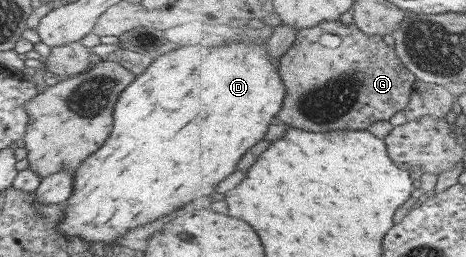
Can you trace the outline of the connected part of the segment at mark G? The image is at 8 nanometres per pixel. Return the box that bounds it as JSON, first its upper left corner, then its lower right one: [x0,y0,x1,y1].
[280,20,417,130]

